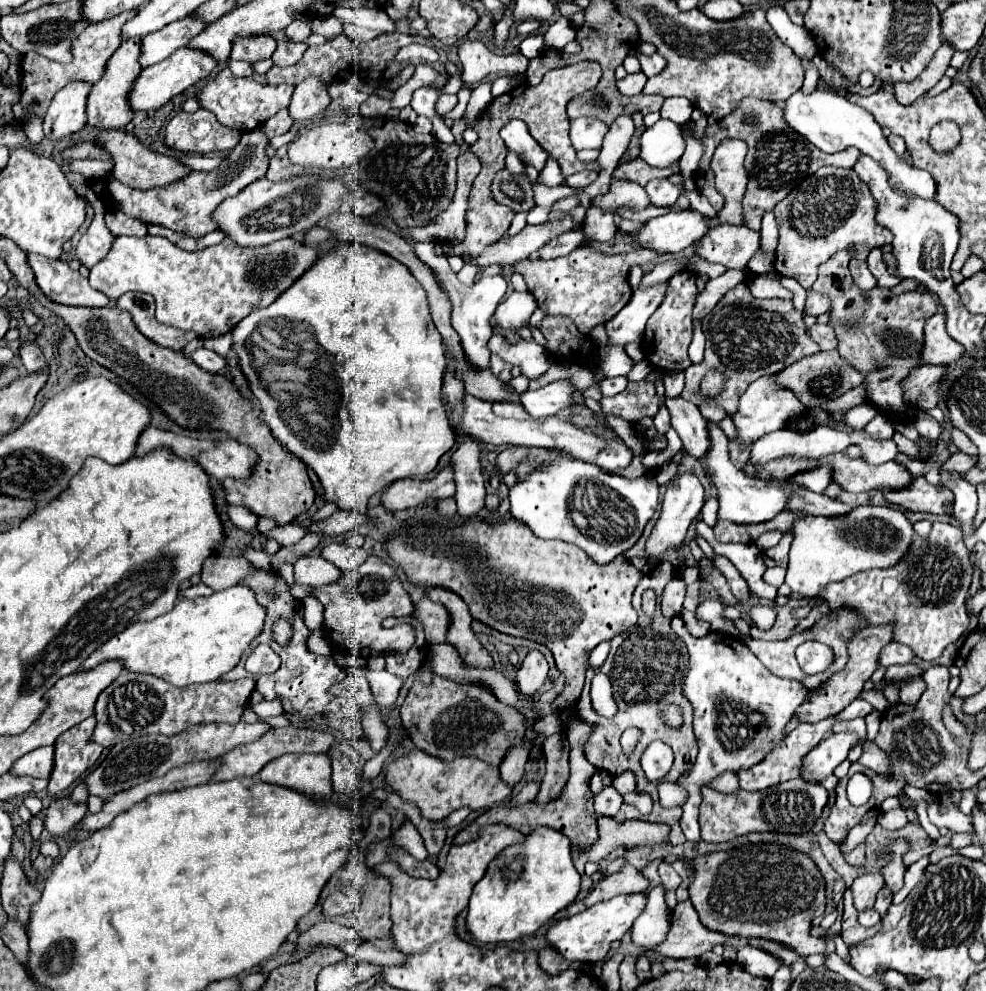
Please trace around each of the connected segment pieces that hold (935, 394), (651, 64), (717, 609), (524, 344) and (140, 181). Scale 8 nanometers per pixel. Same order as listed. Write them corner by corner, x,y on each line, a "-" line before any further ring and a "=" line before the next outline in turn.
921,365
913,369
903,381
901,389
905,389
905,403
915,405
921,411
937,407
941,401
941,379
945,375
945,367
937,365
=
635,51
635,55
639,57
641,61
641,67
643,67
643,73
647,77
653,77
653,75
659,75
665,67
667,67
667,61
663,57
651,57
651,55
641,55
=
705,599
703,603
699,603
696,609
695,617
701,619
701,621
709,621
712,631
717,631
725,635
738,637
740,631
734,626
732,620
725,619
723,617
723,611
726,608
720,601
715,599
=
493,335
487,345
489,351
499,355
503,361
517,365
521,369
521,375
529,381
539,379
551,367
551,355
545,353
545,349
537,345
533,339
509,343
503,335
=
103,131
99,135
99,139
103,141
105,149
111,153
113,161
117,163
113,167
113,177
119,179
121,183
129,185
129,187
139,187
139,189
151,189
151,187
157,187
157,185
167,185
175,179
181,179
185,177
191,169
183,167
177,163
175,157
167,157
167,155
159,155
159,153
153,153
149,151
135,135
131,133
123,133
123,131

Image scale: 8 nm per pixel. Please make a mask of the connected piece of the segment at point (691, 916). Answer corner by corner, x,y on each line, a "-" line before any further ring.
691,901
677,903
671,911
671,927
661,945
653,951
667,959
685,959
685,957
699,957
705,951
711,951
713,945
721,945
727,937
713,933
707,929
699,917

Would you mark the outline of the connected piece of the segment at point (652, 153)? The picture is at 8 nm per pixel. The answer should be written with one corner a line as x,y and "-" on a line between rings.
661,118
655,125
645,129
639,157
651,167
669,167
681,159
683,151
685,141
681,135
681,126

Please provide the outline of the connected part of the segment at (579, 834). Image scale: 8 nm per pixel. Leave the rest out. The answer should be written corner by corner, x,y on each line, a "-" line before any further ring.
569,705
569,709
565,709
561,713
561,717
565,717
565,729
567,729
567,737
569,737
569,745
571,745
571,753
569,753
569,765
571,765
571,777
567,781
567,787
563,789
561,797
555,801
549,801
545,805
535,805
535,803
525,803
519,807
503,807
503,805
493,805
491,809
487,809
483,815
479,815
473,823
469,823
465,829
461,829
453,843
467,843
471,841
477,831
483,825
489,823
505,823
511,829
517,829
521,833
529,833
531,829
539,827
539,825
547,825
555,831
565,833
571,839
571,845
589,845
593,841
597,841
597,813
593,809
593,793
589,791
589,779
595,773
595,767
589,765
585,761
585,755
581,753
581,741
585,741
585,737
589,735
589,725
583,721
573,721
573,705

